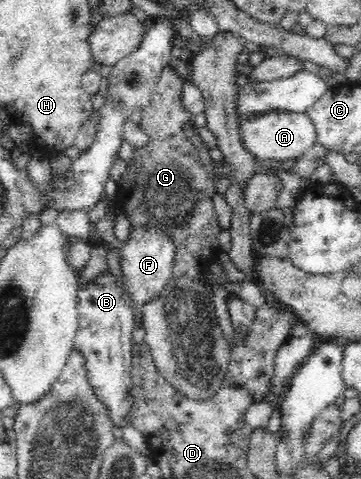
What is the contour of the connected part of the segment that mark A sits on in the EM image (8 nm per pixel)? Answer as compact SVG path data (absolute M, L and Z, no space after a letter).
M282 110L252 114L240 120L240 140L257 161L298 159L304 151L316 144L316 128L306 112L296 113Z

